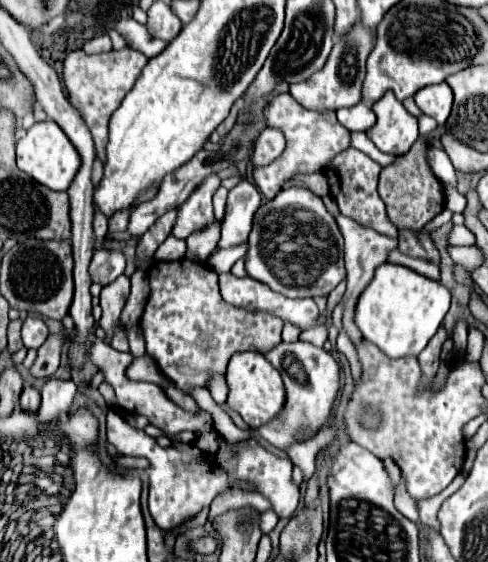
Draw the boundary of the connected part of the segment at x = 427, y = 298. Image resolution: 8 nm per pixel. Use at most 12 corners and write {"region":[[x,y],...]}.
{"region":[[385,262],[355,324],[389,358],[417,356],[449,290]]}

